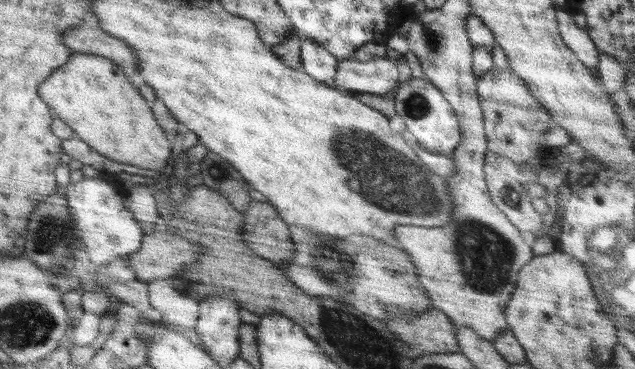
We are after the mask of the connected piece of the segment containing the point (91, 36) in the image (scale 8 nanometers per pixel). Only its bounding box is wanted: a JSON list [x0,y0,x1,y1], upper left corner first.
[64,25,138,76]

